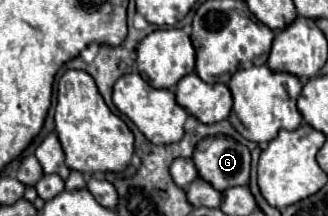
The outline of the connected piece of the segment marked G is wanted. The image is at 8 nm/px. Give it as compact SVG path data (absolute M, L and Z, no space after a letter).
M227 135L205 137L193 153L199 177L211 183L217 191L249 183L251 155L245 145Z

